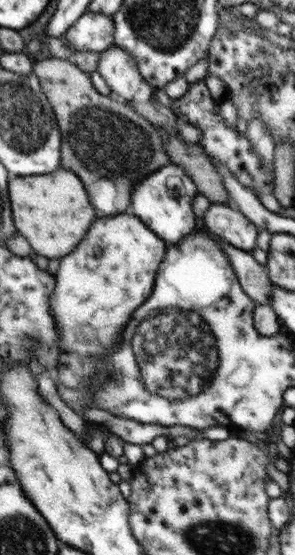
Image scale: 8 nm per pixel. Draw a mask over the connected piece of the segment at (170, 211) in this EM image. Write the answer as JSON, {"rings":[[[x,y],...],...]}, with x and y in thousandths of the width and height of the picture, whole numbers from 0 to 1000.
{"rings":[[[573,295],[468,328],[447,346],[444,384],[475,393],[559,440],[600,440],[661,414],[654,357],[671,351],[664,332],[614,297]]]}

